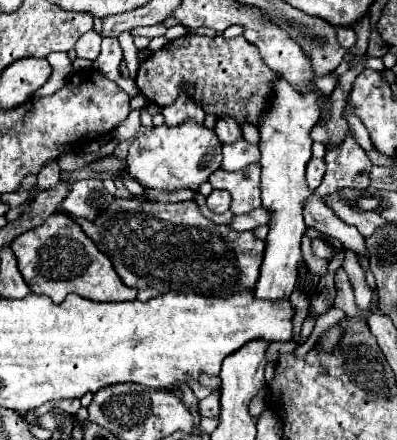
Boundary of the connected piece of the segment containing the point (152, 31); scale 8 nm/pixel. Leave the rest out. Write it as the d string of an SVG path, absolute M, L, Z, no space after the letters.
M158 24L154 26L137 27L130 32L133 37L145 36L152 39L154 37L163 36L166 30L167 28L163 24Z

